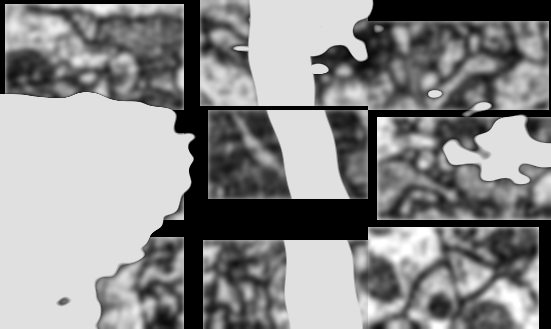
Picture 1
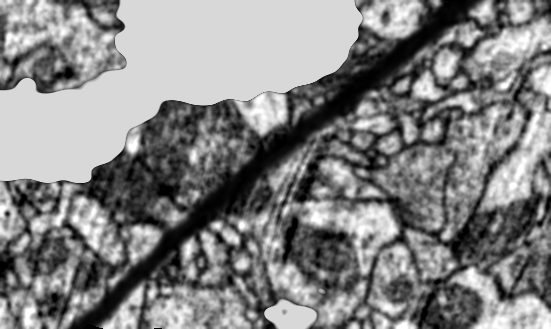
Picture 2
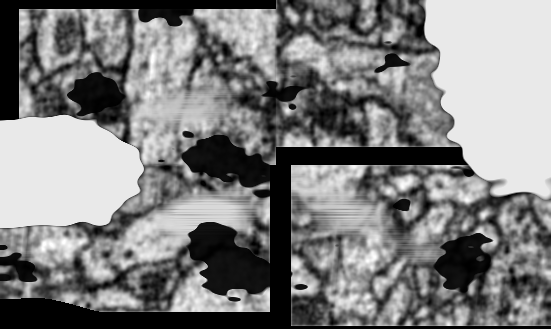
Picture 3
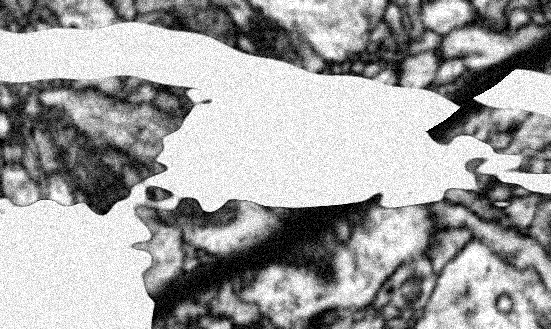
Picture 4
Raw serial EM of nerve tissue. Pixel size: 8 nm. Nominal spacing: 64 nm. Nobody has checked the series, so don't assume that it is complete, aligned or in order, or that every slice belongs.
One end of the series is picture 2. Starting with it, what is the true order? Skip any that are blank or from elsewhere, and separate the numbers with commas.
2, 1, 4, 3

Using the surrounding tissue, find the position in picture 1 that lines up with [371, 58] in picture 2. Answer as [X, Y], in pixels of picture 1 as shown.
[371, 43]

